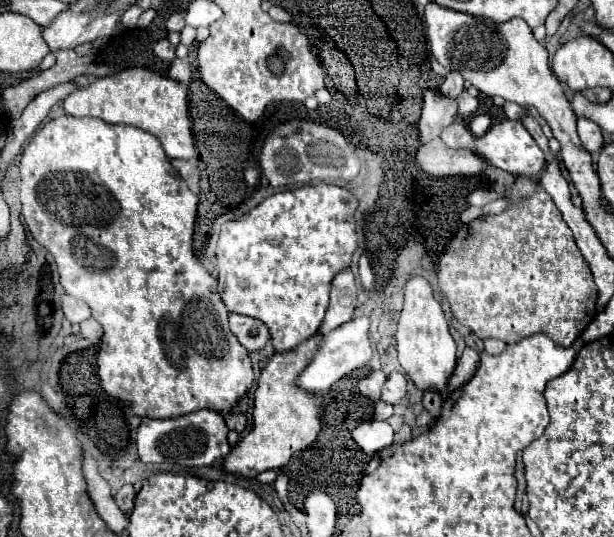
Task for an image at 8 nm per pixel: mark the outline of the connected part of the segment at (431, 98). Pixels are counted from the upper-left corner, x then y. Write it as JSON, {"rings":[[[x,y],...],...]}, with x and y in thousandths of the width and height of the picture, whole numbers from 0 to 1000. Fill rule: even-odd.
{"rings":[[[691,171],[691,197],[684,216],[684,261],[687,268],[717,253],[717,246],[736,227],[746,197],[743,186],[733,186],[713,171]]]}

